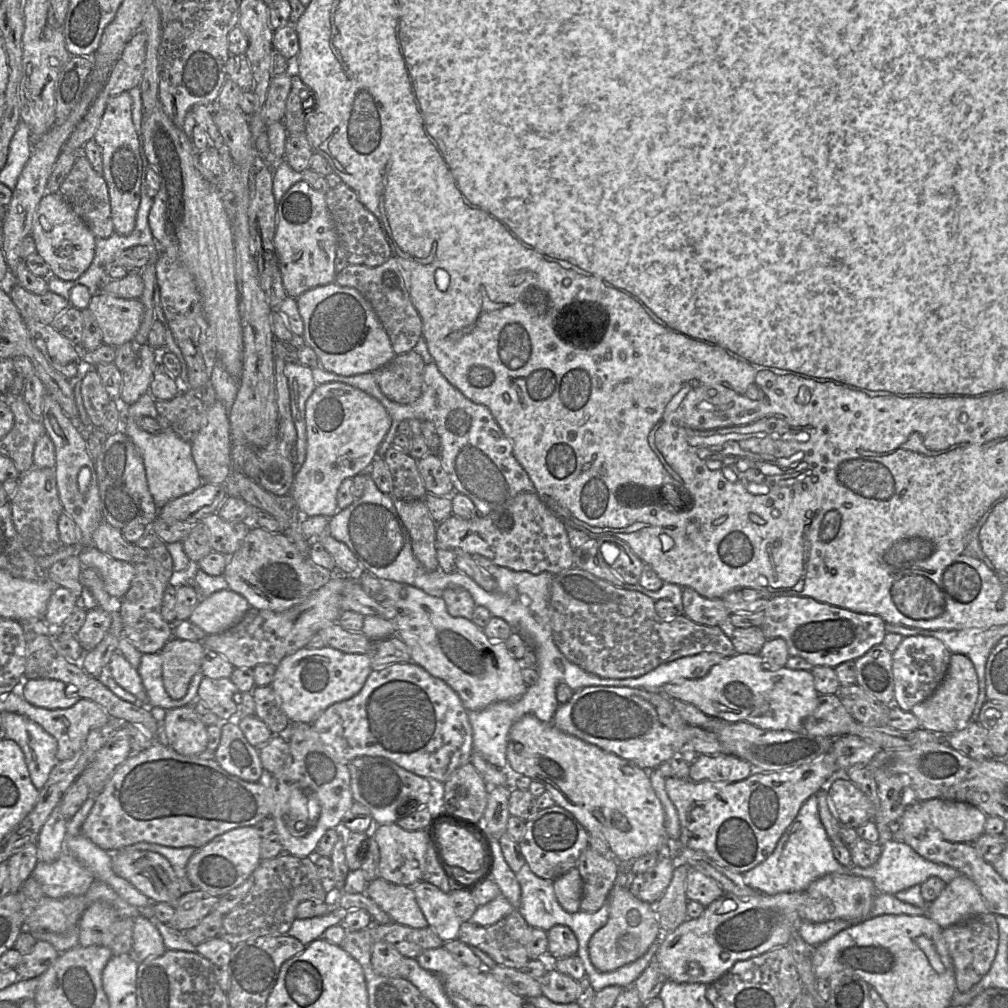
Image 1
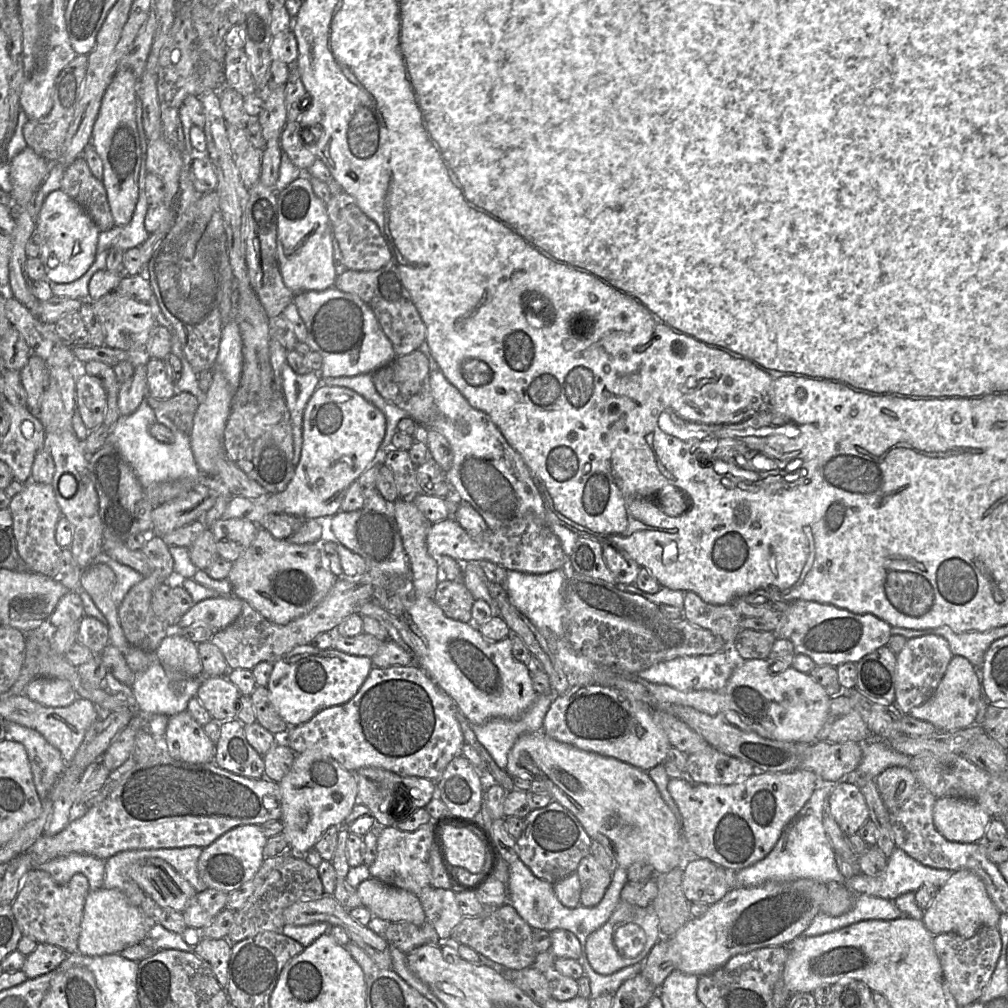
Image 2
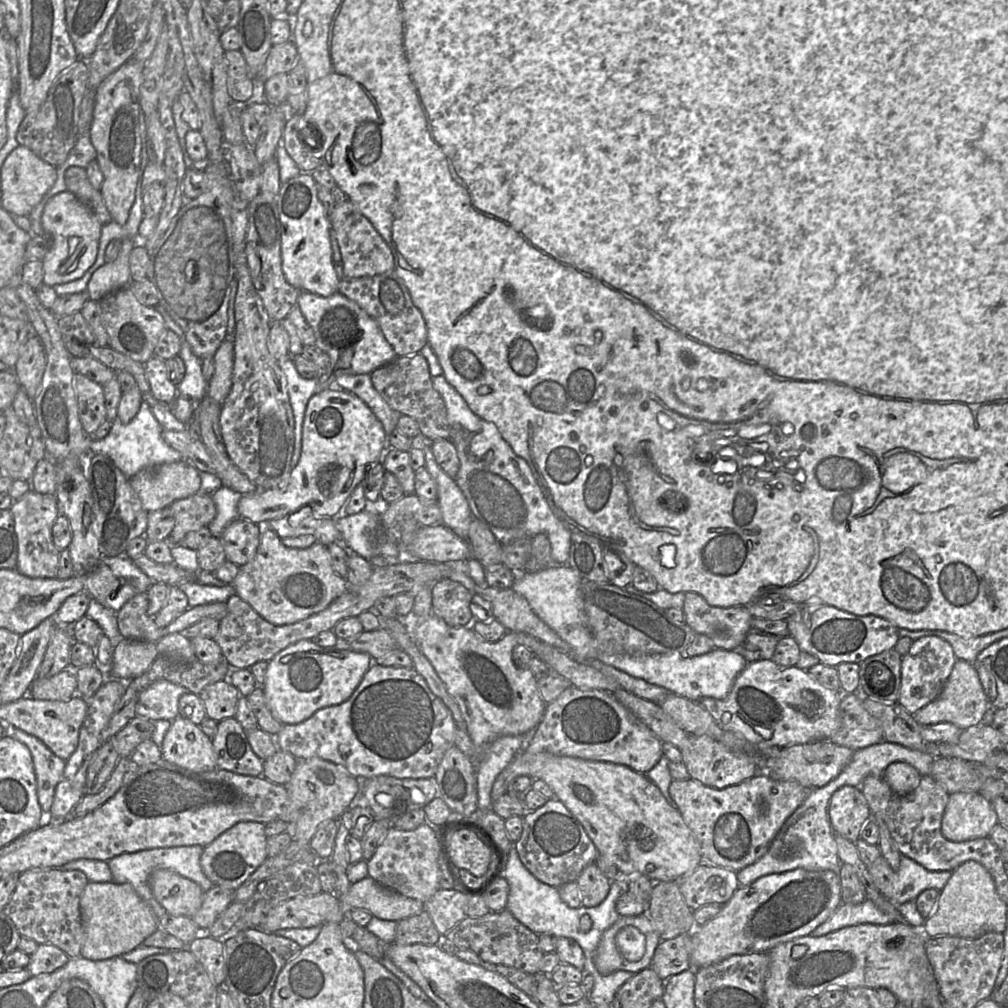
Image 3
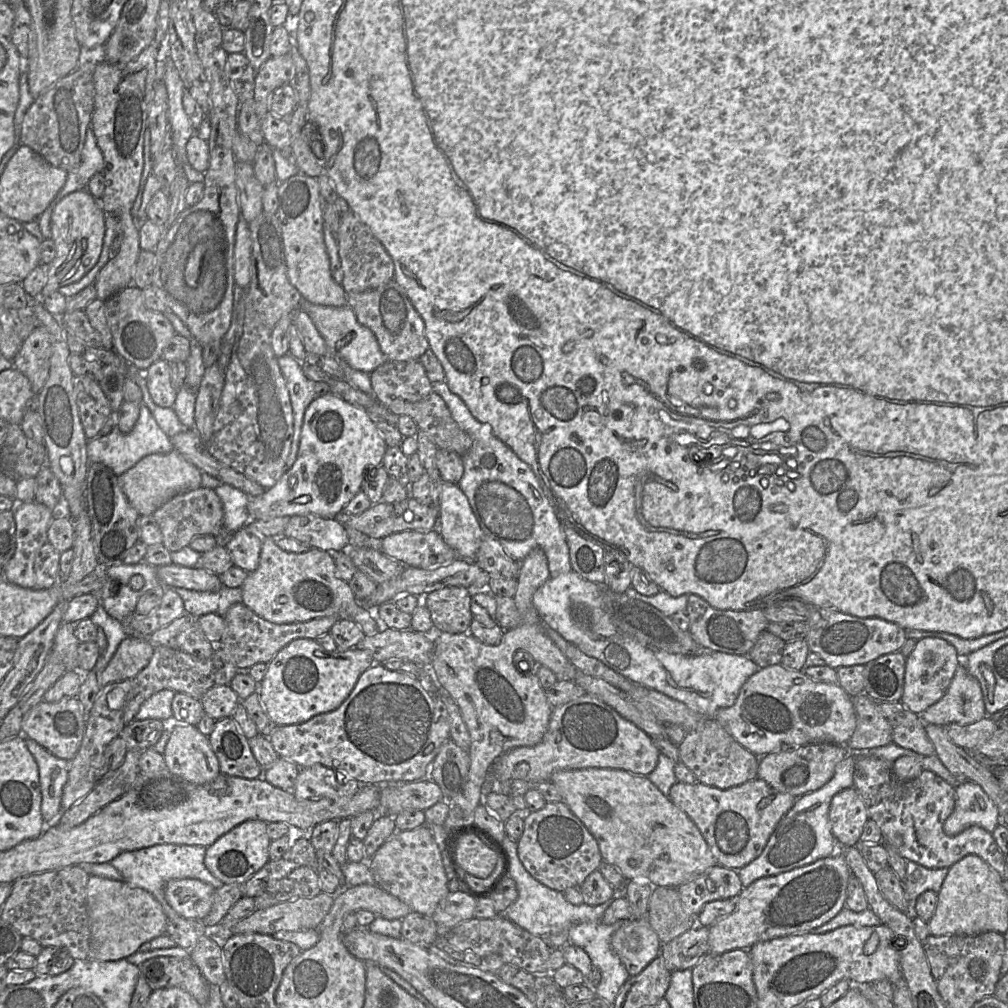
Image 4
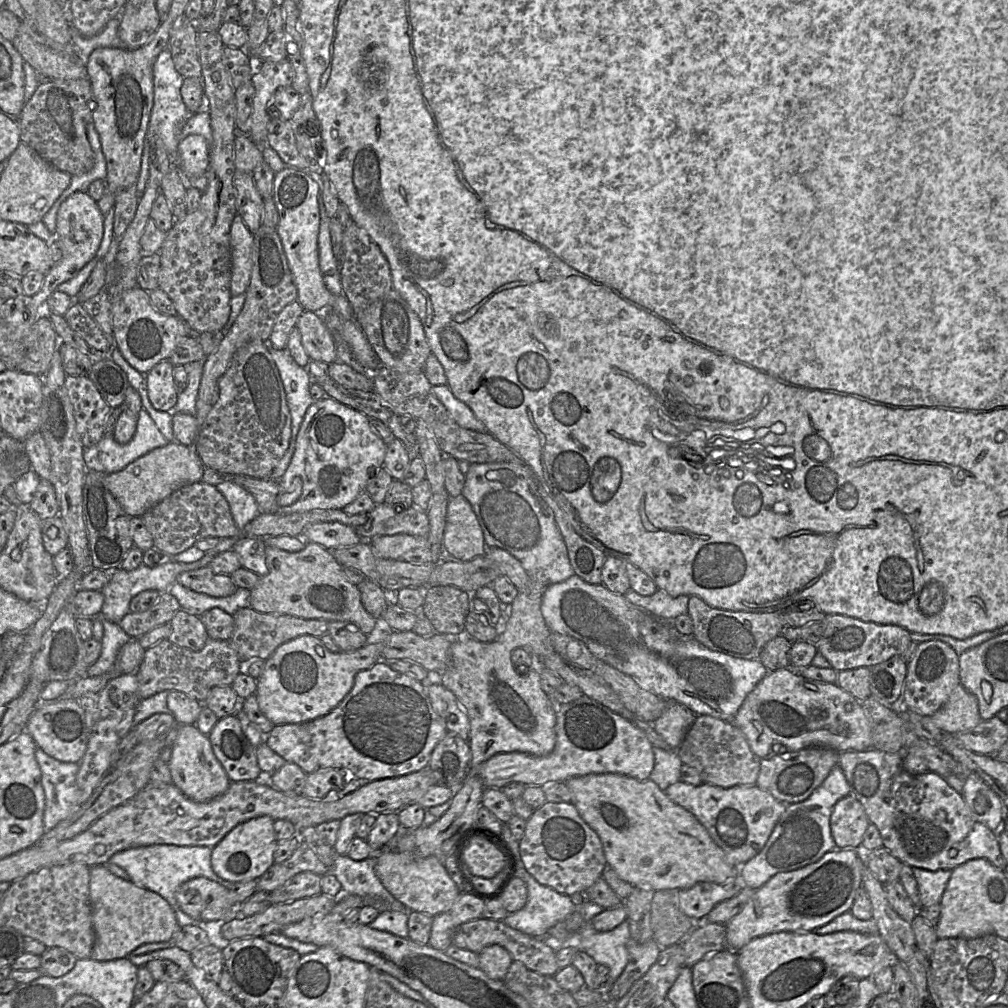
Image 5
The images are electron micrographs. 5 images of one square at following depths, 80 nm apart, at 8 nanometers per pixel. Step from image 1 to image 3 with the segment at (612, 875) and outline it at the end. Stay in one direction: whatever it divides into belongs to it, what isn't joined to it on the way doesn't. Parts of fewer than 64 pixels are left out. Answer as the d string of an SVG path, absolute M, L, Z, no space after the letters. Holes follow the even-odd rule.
M595 862L584 868L577 878L577 883L582 905L589 908L600 905L611 888L611 880L602 873Z

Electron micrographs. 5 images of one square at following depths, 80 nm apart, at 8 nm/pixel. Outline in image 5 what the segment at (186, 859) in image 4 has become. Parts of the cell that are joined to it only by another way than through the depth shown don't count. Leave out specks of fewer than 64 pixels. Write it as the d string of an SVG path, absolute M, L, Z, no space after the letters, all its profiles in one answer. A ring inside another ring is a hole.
M154 844L129 848L115 853L109 862L124 869L130 881L135 885L153 891L162 896L175 910L178 906L175 893L178 887L196 877L205 877L230 889L234 883L219 877L211 867L212 847L209 846L179 846L175 844Z

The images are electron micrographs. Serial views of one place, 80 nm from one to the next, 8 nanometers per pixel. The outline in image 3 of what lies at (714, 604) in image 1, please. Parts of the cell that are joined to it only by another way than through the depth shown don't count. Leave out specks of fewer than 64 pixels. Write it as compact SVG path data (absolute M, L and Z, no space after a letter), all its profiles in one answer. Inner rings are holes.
M686 592L685 623L709 637L715 648L737 650L752 628L753 616L746 606L716 607L695 592Z

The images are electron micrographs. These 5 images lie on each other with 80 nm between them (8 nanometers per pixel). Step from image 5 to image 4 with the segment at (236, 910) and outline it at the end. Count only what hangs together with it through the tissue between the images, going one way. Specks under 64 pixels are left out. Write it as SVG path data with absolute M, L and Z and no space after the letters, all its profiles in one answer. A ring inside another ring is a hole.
M198 879L170 880L165 888L168 904L183 918L202 920L210 912L216 889Z

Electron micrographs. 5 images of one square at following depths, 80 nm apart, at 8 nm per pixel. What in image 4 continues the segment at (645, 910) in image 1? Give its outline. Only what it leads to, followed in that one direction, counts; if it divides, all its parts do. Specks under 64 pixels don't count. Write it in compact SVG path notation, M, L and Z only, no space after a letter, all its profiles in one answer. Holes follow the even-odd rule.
M630 919L613 934L611 946L633 977L660 954L662 943L647 919Z

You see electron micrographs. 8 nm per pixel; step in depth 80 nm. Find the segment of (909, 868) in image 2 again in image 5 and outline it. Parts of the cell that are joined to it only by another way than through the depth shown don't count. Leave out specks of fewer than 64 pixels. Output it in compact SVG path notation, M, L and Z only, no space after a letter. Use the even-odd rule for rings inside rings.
M912 867L912 871L918 884L921 906L940 903L952 871L950 869L930 871L917 867Z

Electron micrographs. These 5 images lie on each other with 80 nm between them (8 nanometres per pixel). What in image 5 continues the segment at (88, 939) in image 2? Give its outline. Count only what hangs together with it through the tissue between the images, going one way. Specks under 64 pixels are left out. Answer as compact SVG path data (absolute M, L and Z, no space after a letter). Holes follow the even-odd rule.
M105 865L90 868L89 893L95 932L90 959L110 961L128 957L143 944L171 941L180 928L175 911L162 896L117 877Z

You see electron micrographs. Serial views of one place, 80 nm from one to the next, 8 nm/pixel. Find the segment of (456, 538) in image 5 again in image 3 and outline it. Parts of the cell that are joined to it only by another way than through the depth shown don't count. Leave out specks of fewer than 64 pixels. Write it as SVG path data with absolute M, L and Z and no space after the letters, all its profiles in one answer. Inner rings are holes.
M422 437L422 444L425 454L425 468L437 486L437 500L442 513L441 523L459 537L468 540L469 527L474 519L468 501L456 481L438 465L431 442Z

